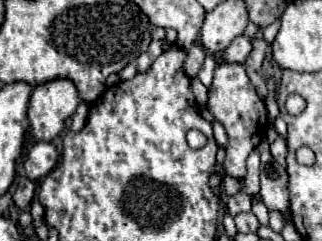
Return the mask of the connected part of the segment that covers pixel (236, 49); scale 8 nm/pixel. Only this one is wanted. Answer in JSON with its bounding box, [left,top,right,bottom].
[222,35,252,63]

